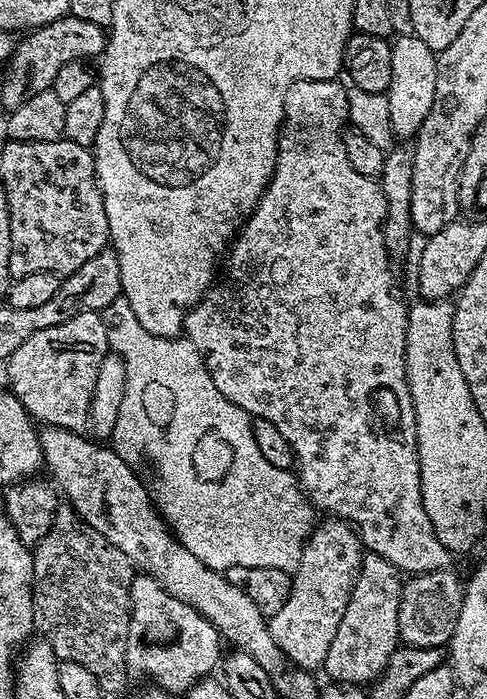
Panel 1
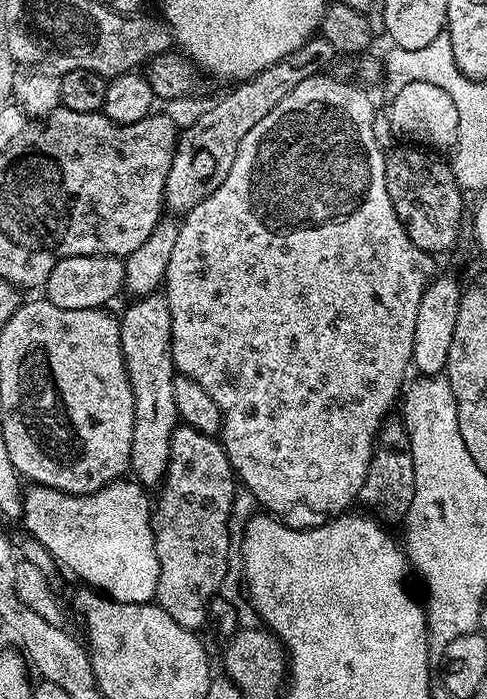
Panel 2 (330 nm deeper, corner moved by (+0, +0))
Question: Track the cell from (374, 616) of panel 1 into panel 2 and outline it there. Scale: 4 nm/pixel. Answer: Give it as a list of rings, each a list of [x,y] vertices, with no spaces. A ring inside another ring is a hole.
[[[403,419],[385,420],[376,436],[376,451],[372,453],[370,470],[366,474],[366,482],[362,482],[358,500],[361,505],[364,503],[369,508],[365,508],[369,513],[375,514],[388,526],[393,526],[399,520],[401,523],[414,502],[414,458],[411,451]]]

